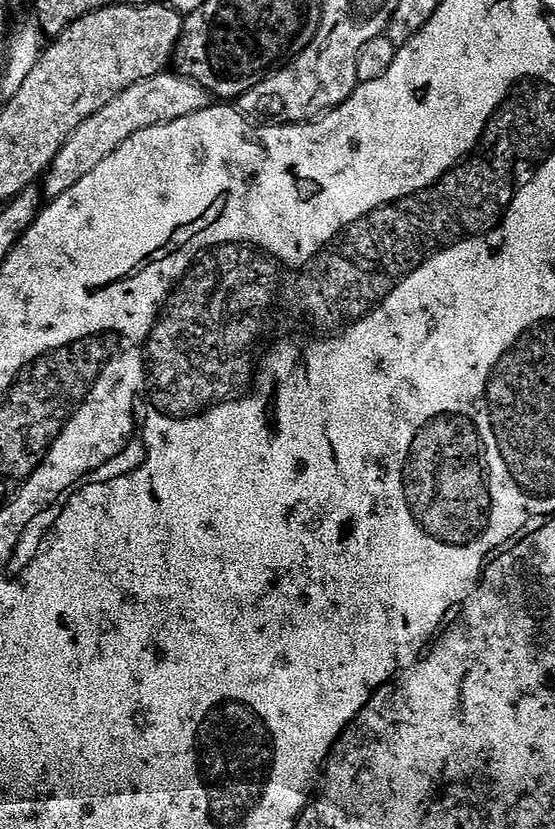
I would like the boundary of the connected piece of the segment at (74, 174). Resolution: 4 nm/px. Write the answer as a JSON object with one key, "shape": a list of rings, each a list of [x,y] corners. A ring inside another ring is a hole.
{"shape":[[[165,70],[157,76],[142,78],[142,82],[134,82],[134,86],[126,86],[118,98],[106,102],[98,114],[90,114],[70,138],[58,150],[54,162],[48,167],[42,177],[42,192],[48,200],[57,200],[70,186],[74,186],[79,179],[90,174],[102,158],[110,158],[126,138],[138,134],[138,130],[146,130],[150,126],[158,126],[166,122],[174,122],[178,118],[186,118],[198,110],[209,107],[210,97],[208,91],[198,82],[181,76],[172,70]]]}

